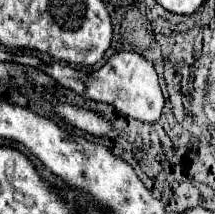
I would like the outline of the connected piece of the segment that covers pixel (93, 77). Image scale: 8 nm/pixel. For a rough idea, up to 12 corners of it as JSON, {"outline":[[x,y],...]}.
{"outline":[[116,52],[82,76],[82,96],[156,122],[164,96],[152,62]]}

